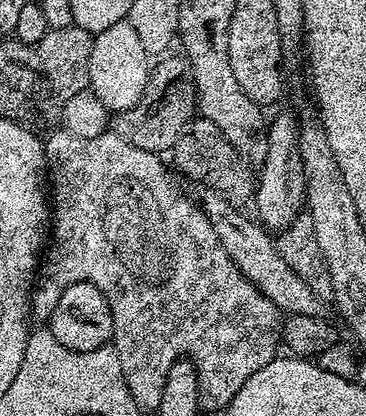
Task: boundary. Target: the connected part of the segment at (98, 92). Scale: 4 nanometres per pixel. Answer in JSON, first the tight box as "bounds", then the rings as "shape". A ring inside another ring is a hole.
{"bounds":[88,19,150,114],"shape":[[[128,19],[115,22],[115,26],[107,26],[107,30],[94,35],[88,87],[111,114],[131,110],[131,106],[143,98],[150,71],[150,53],[145,51],[143,42],[139,42],[139,34],[135,34],[135,26],[131,26]]]}

